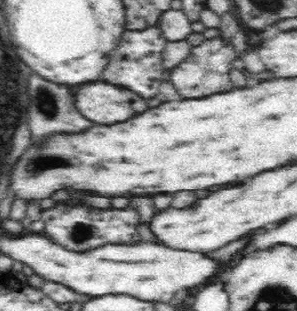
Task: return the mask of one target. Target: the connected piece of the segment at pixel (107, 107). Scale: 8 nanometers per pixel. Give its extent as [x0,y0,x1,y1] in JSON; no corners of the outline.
[76,82,148,124]

